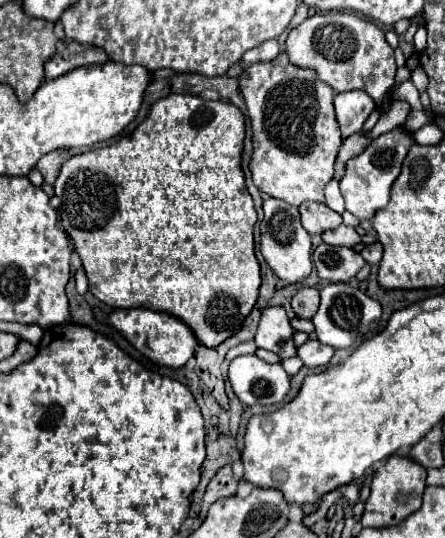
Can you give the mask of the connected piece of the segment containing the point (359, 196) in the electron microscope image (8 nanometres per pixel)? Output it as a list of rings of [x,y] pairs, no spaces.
[[[397,127],[393,131],[379,135],[361,155],[349,159],[345,177],[341,179],[341,193],[345,197],[345,209],[349,213],[353,213],[357,219],[373,219],[375,211],[387,205],[391,185],[399,177],[403,159],[407,157],[411,145],[415,145],[411,133],[403,127]]]

